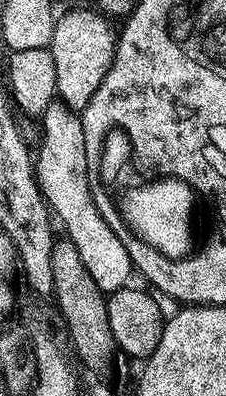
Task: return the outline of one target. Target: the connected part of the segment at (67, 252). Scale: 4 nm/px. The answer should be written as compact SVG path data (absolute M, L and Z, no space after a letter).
M61 236L51 248L51 276L53 277L52 301L61 309L61 318L65 321L64 333L71 343L71 350L78 359L82 358L89 366L97 366L115 354L115 343L111 336L111 324L107 324L107 294L101 290L95 280L87 273L83 259L71 240Z

